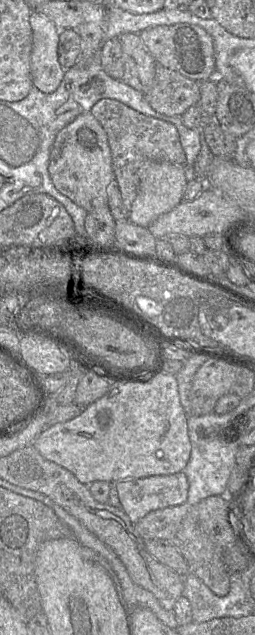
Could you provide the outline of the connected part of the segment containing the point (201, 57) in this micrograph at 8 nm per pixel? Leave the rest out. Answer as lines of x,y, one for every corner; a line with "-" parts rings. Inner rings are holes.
180,23
150,27
139,35
150,55
164,67
197,82
214,79
216,66
213,40
203,28

